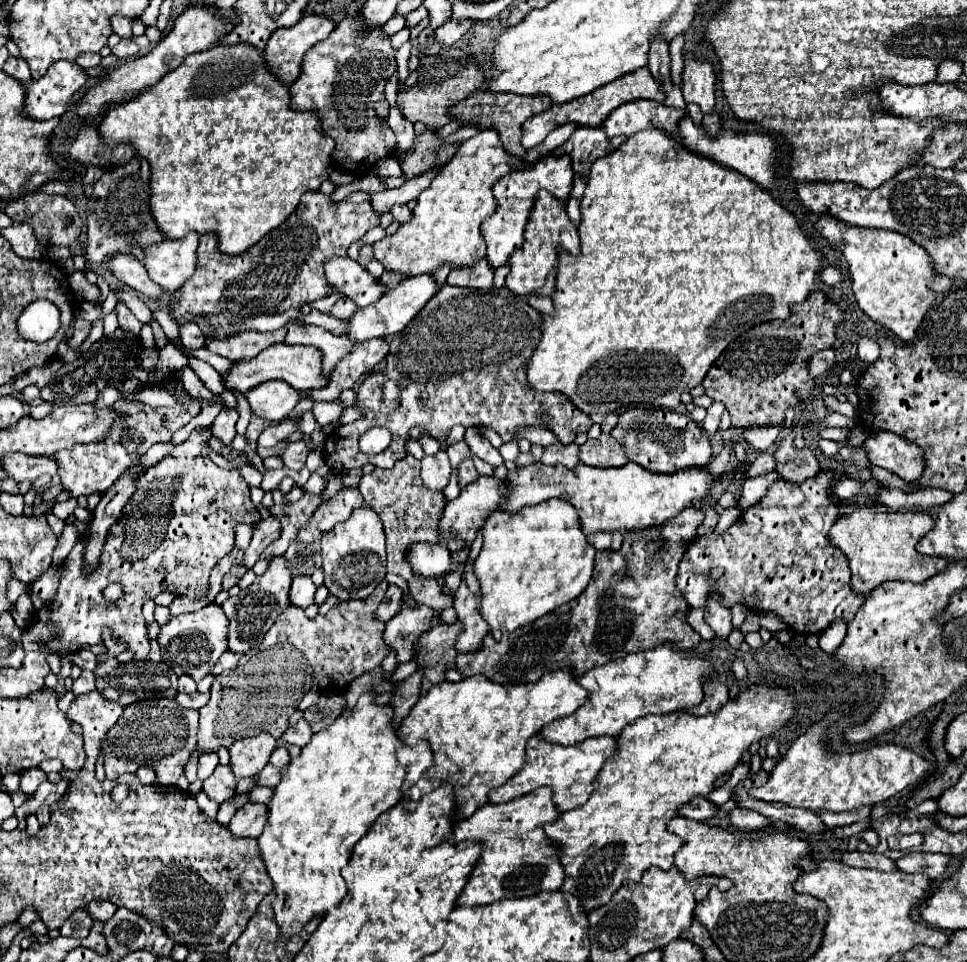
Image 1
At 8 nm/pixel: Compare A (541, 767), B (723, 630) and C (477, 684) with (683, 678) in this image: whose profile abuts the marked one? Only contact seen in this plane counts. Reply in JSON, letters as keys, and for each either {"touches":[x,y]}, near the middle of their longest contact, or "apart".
{"A":{"touches":[576,743]},"B":"apart","C":{"touches":[574,711]}}

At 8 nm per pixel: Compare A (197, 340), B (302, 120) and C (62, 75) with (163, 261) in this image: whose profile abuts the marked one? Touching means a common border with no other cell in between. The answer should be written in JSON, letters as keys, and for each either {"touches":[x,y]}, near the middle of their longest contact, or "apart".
{"A":"apart","B":{"touches":[183,236]},"C":"apart"}

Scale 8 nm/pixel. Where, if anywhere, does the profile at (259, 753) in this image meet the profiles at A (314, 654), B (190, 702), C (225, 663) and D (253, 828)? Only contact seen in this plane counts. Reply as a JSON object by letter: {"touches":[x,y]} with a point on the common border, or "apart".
{"A":{"touches":[253,736]},"B":"apart","C":"apart","D":"apart"}

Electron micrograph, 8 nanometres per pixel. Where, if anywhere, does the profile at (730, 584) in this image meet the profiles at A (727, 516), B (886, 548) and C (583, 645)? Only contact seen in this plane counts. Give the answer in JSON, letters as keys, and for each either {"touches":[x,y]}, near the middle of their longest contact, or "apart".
{"A":{"touches":[730,525]},"B":{"touches":[844,556]},"C":{"touches":[677,572]}}

